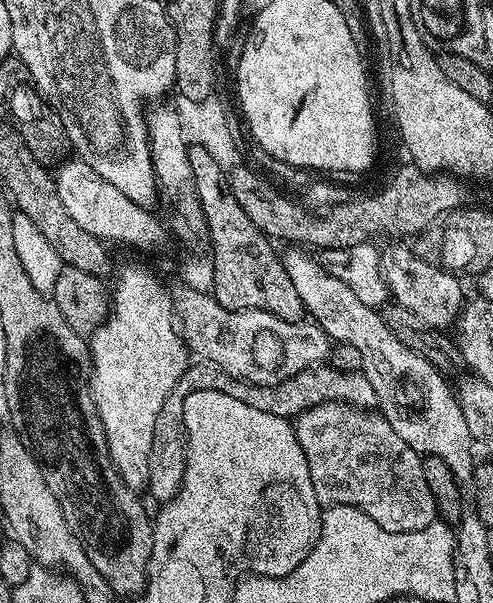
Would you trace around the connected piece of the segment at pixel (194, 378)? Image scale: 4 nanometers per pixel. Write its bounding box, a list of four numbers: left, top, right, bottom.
[157,363,377,445]

